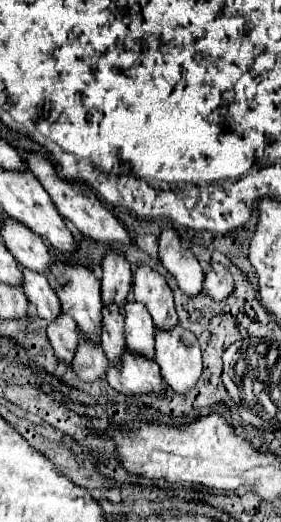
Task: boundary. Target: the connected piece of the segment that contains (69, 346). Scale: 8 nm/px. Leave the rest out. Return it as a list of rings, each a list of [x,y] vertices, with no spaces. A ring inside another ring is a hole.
[[[63,313],[59,315],[59,319],[51,321],[47,327],[47,337],[55,349],[55,355],[67,363],[71,363],[73,355],[75,355],[75,347],[79,343],[79,331],[77,331],[77,323],[71,319],[71,315]]]

